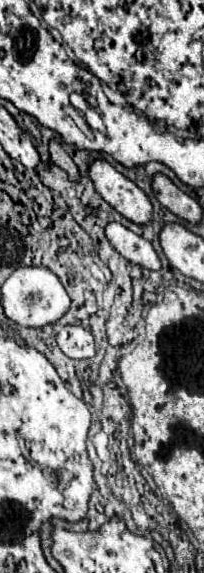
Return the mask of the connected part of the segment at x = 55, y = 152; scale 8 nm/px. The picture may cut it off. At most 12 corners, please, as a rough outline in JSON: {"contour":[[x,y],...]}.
{"contour":[[50,141],[50,159],[68,179],[80,181],[80,171],[56,141]]}

